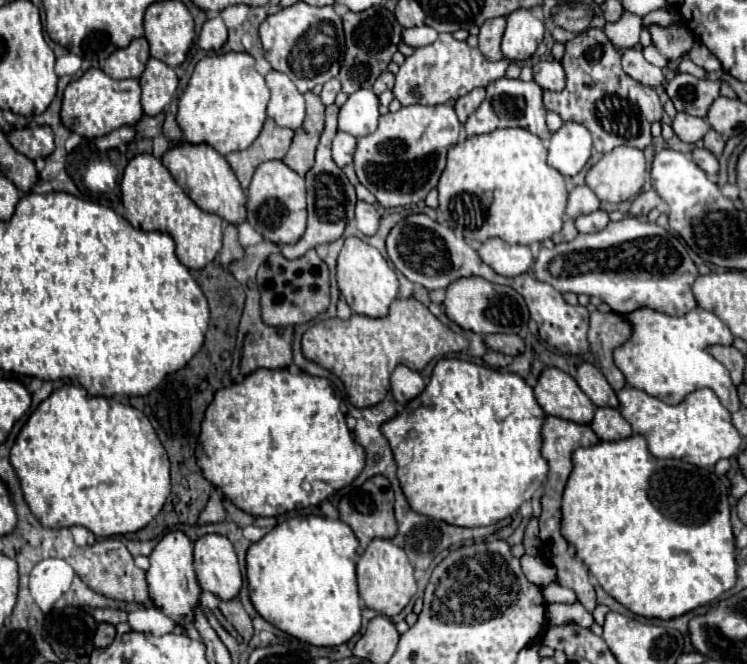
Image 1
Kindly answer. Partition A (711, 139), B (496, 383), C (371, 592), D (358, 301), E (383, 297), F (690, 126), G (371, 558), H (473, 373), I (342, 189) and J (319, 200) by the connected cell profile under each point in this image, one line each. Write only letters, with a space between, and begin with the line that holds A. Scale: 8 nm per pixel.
A
B H
C G
D E
F
I J

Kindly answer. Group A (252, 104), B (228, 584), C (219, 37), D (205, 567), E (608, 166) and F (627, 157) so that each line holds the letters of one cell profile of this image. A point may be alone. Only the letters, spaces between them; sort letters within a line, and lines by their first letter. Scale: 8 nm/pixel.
A
B D
C
E F

